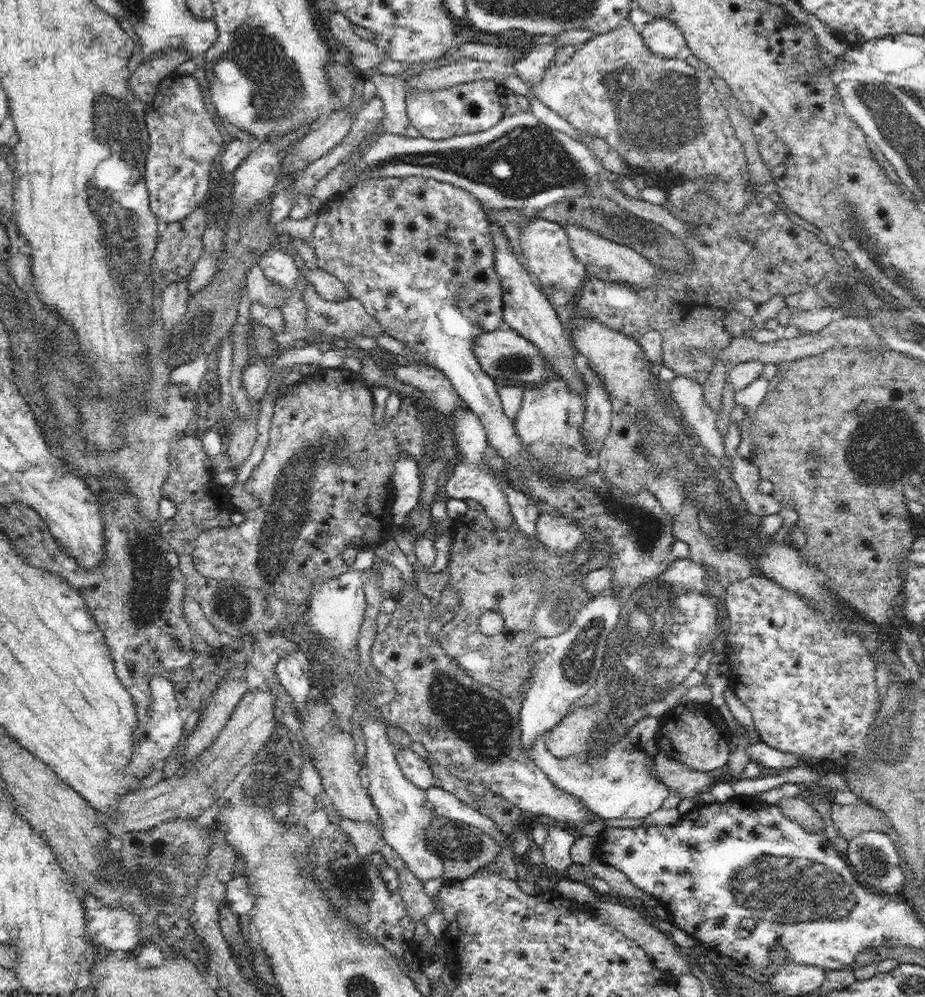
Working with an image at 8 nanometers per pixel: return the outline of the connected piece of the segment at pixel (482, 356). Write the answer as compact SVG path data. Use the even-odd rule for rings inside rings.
M505 327L483 333L475 339L473 350L482 371L492 379L512 380L512 382L541 383L553 377L552 368L540 350L526 338Z

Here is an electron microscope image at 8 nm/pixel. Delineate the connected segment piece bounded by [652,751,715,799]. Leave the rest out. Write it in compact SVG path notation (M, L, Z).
M664 751L652 756L653 768L669 791L676 791L680 798L699 798L711 791L715 780L713 774L692 770L689 766L676 762Z

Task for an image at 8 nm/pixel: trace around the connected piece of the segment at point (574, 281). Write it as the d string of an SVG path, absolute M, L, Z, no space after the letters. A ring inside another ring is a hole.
M531 217L519 228L518 252L528 260L528 268L538 276L543 293L548 293L549 302L558 307L566 307L573 298L581 293L584 280L589 274L582 261L578 261L572 252L568 235L563 225L557 221L548 221L542 217Z

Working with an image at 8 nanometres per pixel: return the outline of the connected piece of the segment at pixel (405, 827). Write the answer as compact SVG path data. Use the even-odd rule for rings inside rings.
M366 716L362 723L366 751L365 765L368 771L368 793L380 816L379 823L384 843L388 844L402 858L414 876L422 882L444 874L442 860L428 853L425 830L432 822L434 813L426 809L427 792L415 786L403 776L396 761L397 747L388 739L388 726L380 718Z

